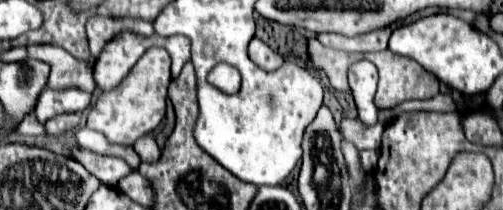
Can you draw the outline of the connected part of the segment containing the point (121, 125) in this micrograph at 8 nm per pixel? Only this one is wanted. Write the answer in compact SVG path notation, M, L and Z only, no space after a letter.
M150 48L130 70L114 90L102 92L98 102L92 106L86 126L102 132L110 144L132 146L138 136L144 136L148 128L156 128L166 114L166 90L170 84L170 56L164 48Z

